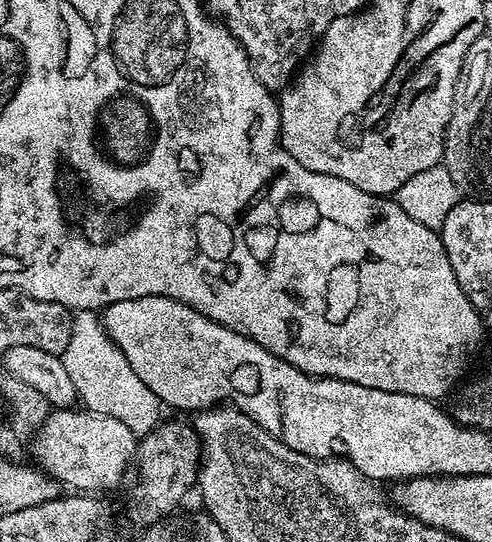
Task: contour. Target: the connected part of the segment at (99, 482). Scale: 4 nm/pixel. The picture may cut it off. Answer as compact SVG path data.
M54 408L51 409L50 415L46 417L44 420L44 424L41 428L34 433L33 438L30 439L28 443L28 450L29 453L34 453L33 461L37 463L39 467L45 473L49 474L51 478L54 478L59 484L63 487L71 486L71 491L74 492L98 492L94 490L114 490L117 488L118 485L122 482L122 477L126 474L126 469L131 469L132 463L135 461L136 458L136 434L134 438L134 430L132 427L129 426L126 422L121 422L121 417L115 416L113 413L110 412L95 412L89 408Z

